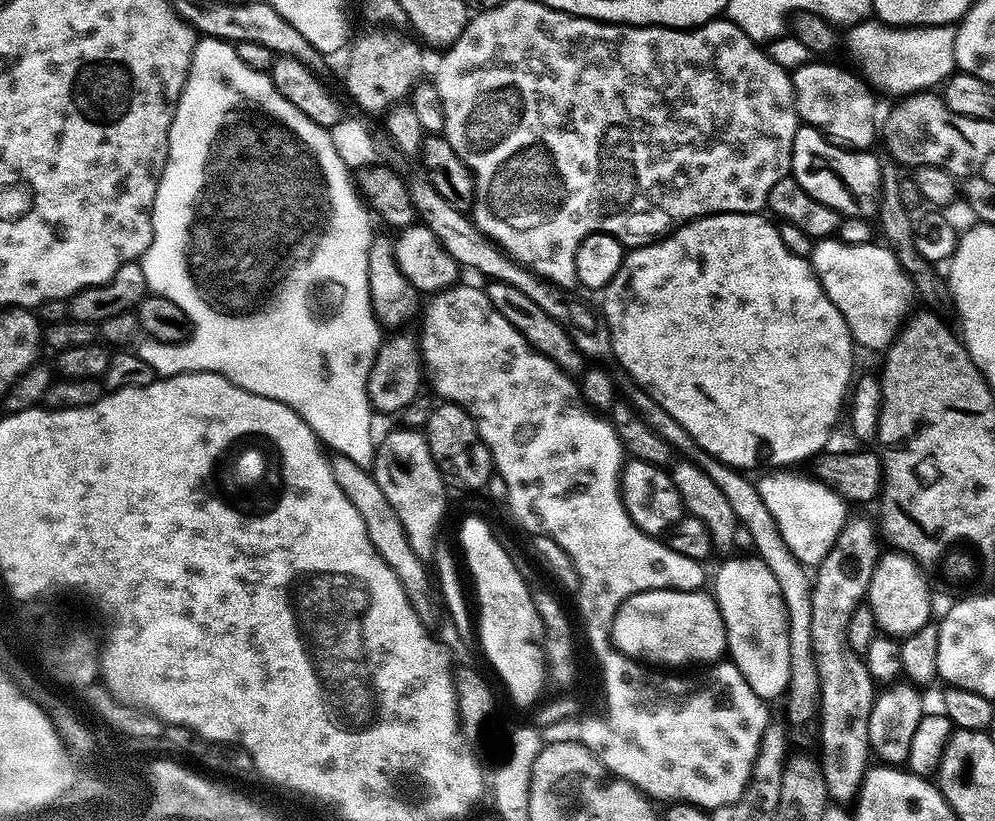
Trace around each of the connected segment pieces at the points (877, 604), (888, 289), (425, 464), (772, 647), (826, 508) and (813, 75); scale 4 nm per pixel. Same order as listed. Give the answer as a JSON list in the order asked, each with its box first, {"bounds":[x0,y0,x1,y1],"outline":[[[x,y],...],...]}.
[{"bounds":[866,550,933,638],"outline":[[[888,550],[874,566],[866,602],[874,610],[876,627],[883,635],[903,638],[922,630],[933,619],[932,592],[923,568],[903,552]]]},{"bounds":[810,238,914,349],"outline":[[[825,238],[813,247],[810,263],[830,302],[838,306],[853,341],[859,347],[887,349],[900,335],[914,301],[912,280],[891,248],[880,242],[847,244],[839,238]]]},{"bounds":[371,427,449,561],"outline":[[[397,427],[384,441],[374,448],[374,459],[371,473],[376,477],[378,486],[382,486],[382,494],[390,506],[398,514],[398,522],[402,522],[402,530],[410,542],[410,550],[420,561],[433,559],[437,537],[441,535],[440,523],[444,520],[444,511],[448,508],[449,489],[440,477],[438,466],[430,454],[430,446],[426,442],[423,431],[415,428]]]},{"bounds":[712,556,790,697],"outline":[[[757,556],[732,558],[718,570],[712,594],[726,626],[728,656],[759,697],[780,697],[790,682],[787,606],[772,571]]]},{"bounds":[757,470,848,566],"outline":[[[778,470],[757,483],[759,494],[774,516],[776,524],[788,548],[805,566],[819,565],[829,550],[833,548],[838,534],[844,528],[848,518],[847,501],[841,499],[832,488],[819,480],[807,476],[792,474],[790,470]]]},{"bounds":[791,64,878,150],"outline":[[[836,64],[802,65],[791,73],[796,99],[796,115],[805,125],[853,149],[868,150],[878,140],[878,116],[873,89],[855,71],[847,72]]]}]

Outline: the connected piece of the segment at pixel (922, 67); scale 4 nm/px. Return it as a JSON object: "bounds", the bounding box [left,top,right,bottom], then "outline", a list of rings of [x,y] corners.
{"bounds":[843,18,956,96],"outline":[[[869,18],[865,21],[860,21],[857,24],[851,25],[845,32],[846,38],[843,44],[846,44],[846,50],[849,56],[858,64],[857,69],[864,75],[865,81],[875,90],[882,91],[888,94],[894,94],[893,96],[902,96],[902,95],[911,95],[914,92],[925,91],[937,87],[940,83],[943,83],[944,80],[953,75],[953,72],[956,68],[956,58],[954,56],[954,38],[951,33],[943,34],[945,32],[941,27],[894,27],[890,24],[884,24],[875,18]]]}

